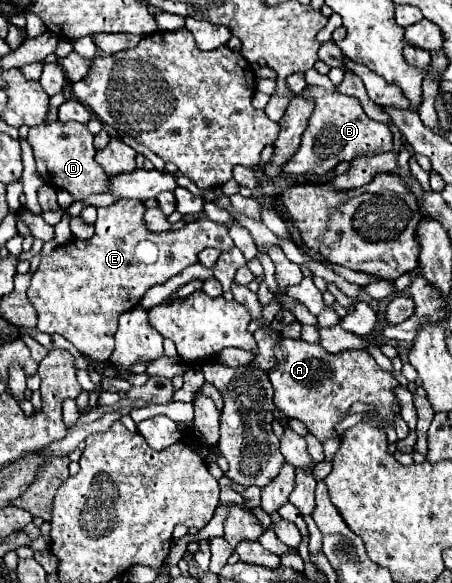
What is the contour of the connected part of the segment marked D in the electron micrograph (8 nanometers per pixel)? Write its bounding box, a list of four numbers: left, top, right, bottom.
[28,121,108,199]

